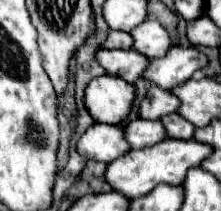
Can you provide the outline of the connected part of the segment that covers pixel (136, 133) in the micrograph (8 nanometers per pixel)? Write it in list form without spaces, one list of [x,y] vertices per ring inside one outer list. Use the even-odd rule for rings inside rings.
[[[132,120],[126,126],[126,140],[132,148],[148,148],[166,138],[166,128],[160,120]]]

